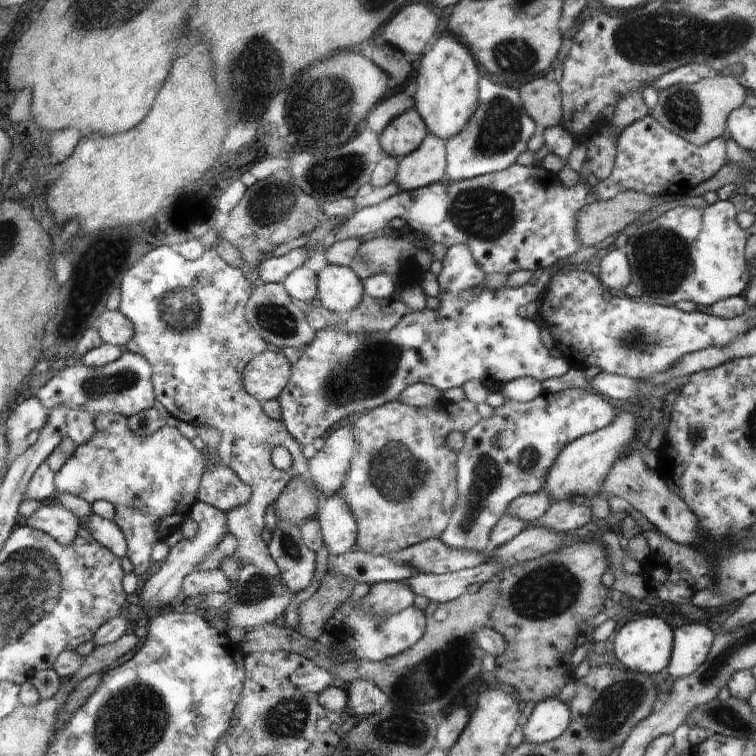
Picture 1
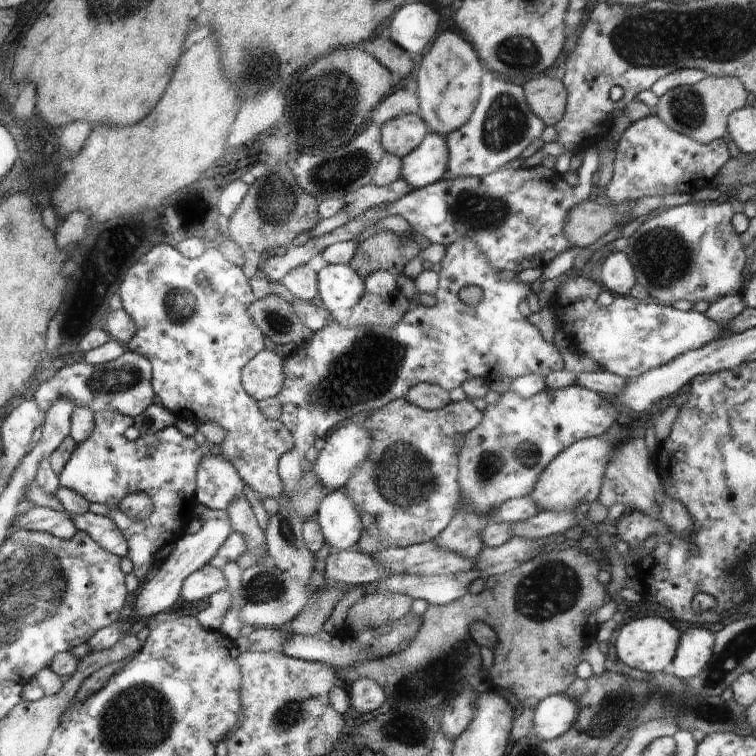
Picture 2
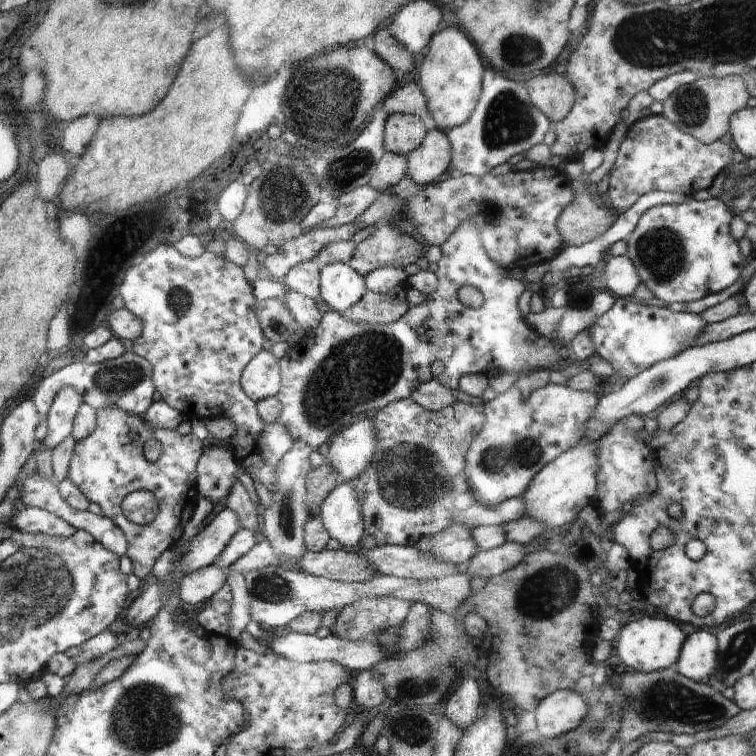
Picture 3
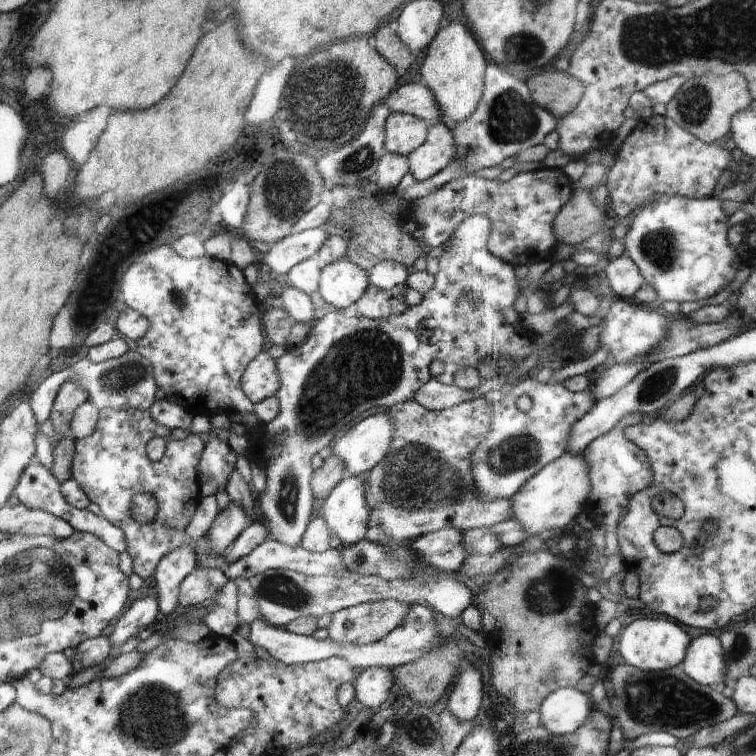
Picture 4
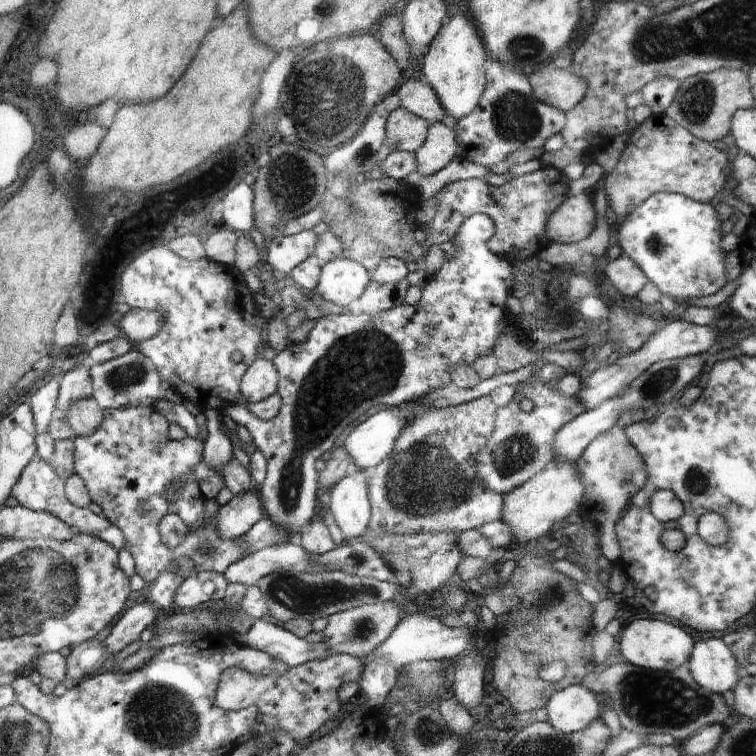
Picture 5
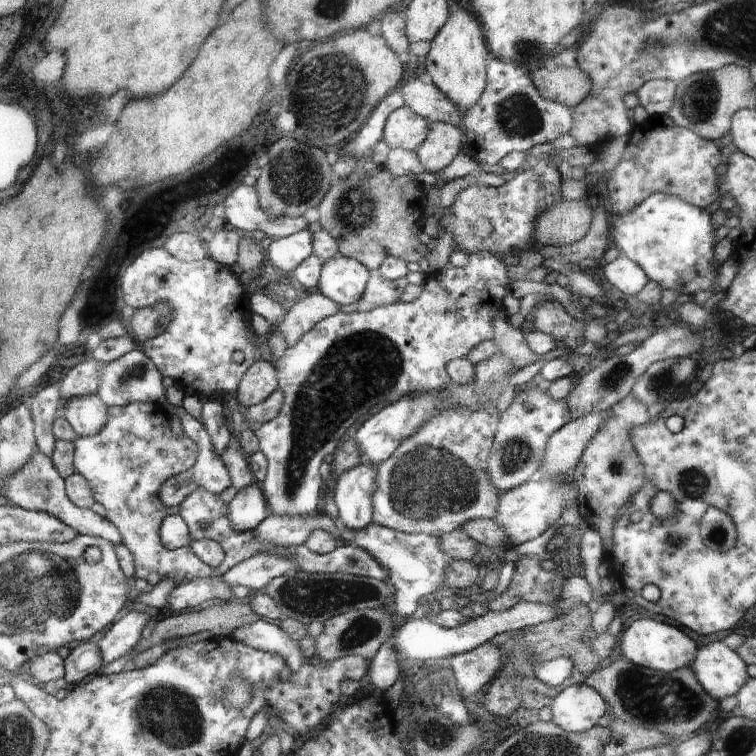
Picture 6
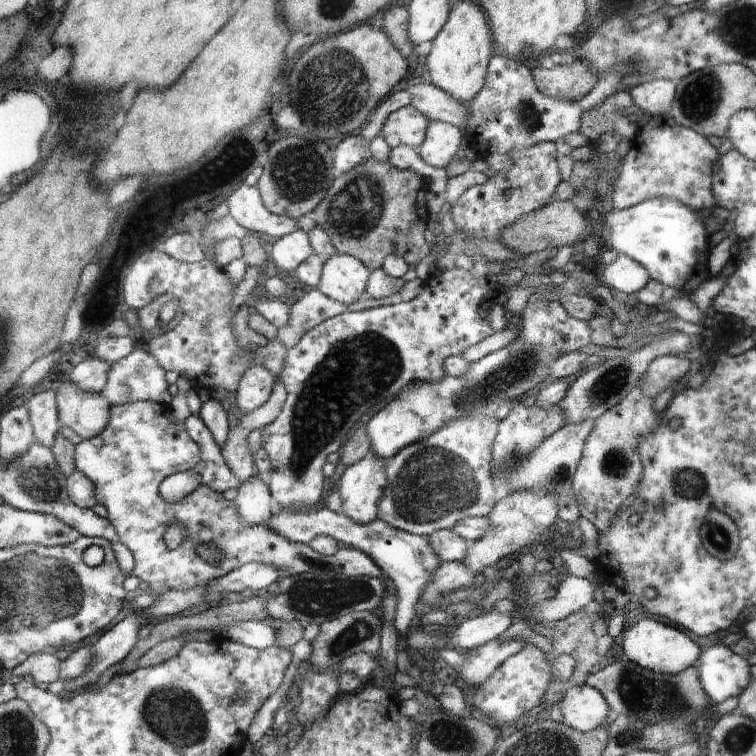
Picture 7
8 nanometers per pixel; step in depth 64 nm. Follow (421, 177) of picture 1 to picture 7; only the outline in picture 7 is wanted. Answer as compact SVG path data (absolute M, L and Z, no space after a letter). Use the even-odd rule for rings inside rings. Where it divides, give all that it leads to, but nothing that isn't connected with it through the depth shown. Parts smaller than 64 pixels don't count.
M430 121L425 142L420 146L420 158L434 168L446 168L461 145L464 133L457 126L442 121Z

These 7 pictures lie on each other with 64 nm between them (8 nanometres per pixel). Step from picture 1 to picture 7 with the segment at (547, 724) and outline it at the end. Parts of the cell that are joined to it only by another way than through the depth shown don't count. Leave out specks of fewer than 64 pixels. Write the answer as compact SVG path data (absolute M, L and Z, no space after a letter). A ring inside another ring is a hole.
M586 683L570 687L558 704L564 714L564 724L570 724L570 728L577 728L580 732L594 731L602 727L602 722L610 710L606 696Z

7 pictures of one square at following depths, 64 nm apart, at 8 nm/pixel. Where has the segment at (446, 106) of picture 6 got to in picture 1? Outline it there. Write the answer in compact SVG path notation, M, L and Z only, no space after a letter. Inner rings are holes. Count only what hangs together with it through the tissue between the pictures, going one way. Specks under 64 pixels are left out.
M398 87L396 92L377 104L369 119L366 120L365 127L378 135L391 120L400 116L404 111L414 108L414 106L414 98L406 95L406 92L401 87Z

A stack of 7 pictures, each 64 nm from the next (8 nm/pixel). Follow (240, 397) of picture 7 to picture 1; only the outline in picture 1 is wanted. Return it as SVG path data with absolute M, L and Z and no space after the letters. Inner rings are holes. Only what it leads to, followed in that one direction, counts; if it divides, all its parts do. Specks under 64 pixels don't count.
M280 350L261 352L262 356L246 369L246 392L264 401L276 399L289 383L292 364Z

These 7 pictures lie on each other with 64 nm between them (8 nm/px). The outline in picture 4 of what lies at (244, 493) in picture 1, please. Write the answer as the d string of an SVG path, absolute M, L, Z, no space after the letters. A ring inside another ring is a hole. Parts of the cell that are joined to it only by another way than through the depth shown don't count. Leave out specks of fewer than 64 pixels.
M211 425L211 433L207 437L205 451L202 452L200 475L210 482L219 484L217 492L225 490L225 484L236 466L237 454L223 435L217 434Z

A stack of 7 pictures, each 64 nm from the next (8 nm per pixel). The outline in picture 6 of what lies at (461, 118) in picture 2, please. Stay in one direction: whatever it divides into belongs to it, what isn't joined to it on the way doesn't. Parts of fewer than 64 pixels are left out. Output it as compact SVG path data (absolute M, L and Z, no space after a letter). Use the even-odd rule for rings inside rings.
M466 8L454 11L437 38L430 43L425 60L426 70L432 76L432 82L438 90L457 106L461 114L476 104L481 98L482 90L488 86L486 58L488 58L488 48L484 42L482 26L476 14L472 14Z

